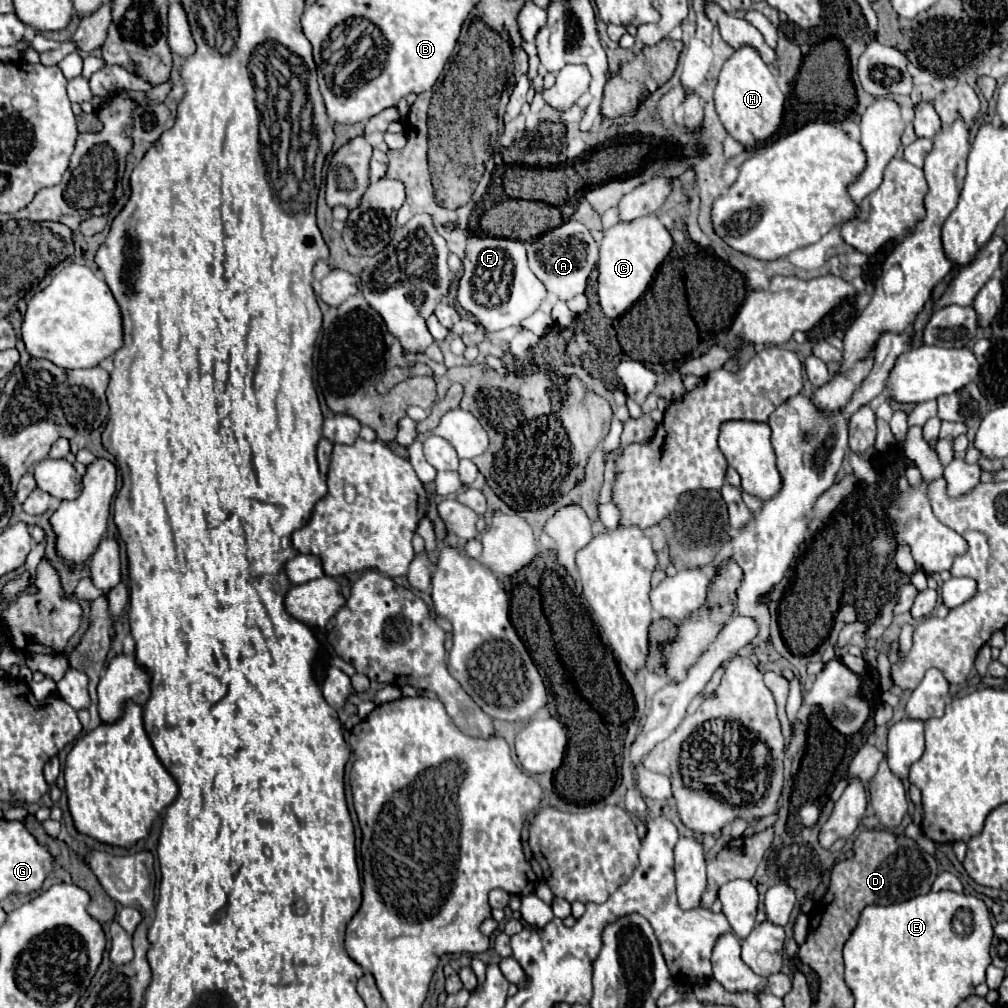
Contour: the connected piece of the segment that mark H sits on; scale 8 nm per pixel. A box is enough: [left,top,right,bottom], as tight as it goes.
[714,46,784,148]

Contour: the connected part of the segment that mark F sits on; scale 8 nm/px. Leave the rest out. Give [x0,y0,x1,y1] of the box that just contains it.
[458,232,546,332]

